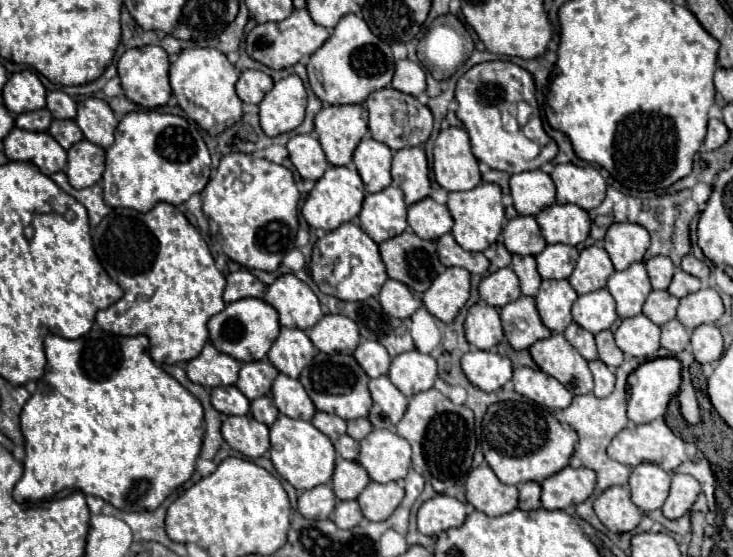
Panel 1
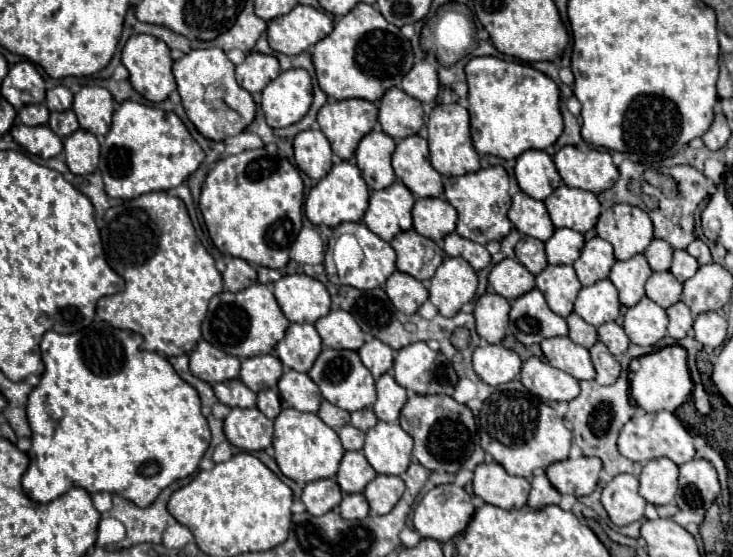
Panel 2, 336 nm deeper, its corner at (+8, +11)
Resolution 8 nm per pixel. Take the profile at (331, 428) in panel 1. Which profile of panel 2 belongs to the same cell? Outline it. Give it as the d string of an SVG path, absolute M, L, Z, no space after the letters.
M323 401L323 403L321 403L317 415L319 415L321 421L327 423L331 429L339 429L339 427L343 427L343 425L349 423L349 413L343 411L343 409L339 409L339 407L335 407L335 405L329 403L329 401Z

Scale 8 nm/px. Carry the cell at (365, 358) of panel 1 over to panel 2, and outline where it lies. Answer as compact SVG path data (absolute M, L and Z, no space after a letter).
M375 337L367 339L357 353L359 353L363 365L373 373L375 379L393 367L393 349Z

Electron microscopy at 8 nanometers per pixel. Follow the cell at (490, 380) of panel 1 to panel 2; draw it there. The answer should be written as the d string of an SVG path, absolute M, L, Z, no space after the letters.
M481 343L473 353L475 373L489 385L501 385L517 379L521 371L521 359L515 351L503 345Z

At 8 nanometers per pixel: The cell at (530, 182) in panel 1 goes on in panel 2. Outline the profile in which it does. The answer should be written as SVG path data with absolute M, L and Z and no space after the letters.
M535 149L525 151L517 157L515 179L523 193L539 201L549 197L561 185L561 177L555 169L553 159L545 151Z

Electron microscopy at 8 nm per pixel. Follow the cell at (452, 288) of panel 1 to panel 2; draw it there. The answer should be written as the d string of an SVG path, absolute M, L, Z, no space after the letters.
M447 257L429 281L429 301L443 317L453 317L469 303L477 289L477 275L463 257Z

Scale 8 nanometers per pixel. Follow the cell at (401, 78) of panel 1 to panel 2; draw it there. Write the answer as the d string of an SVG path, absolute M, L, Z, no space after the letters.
M417 61L411 71L403 77L401 89L419 101L435 101L439 95L435 67L427 61Z

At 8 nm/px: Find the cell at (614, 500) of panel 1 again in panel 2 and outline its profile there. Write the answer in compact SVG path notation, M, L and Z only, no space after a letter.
M627 473L613 477L605 485L601 493L601 503L615 525L619 527L629 525L643 517L645 499L637 493L637 487L639 487L637 477Z

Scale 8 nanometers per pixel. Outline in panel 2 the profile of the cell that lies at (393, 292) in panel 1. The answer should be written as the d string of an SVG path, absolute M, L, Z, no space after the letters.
M395 271L387 283L385 283L385 293L389 295L391 303L405 315L413 315L429 297L427 289L423 287L421 281L415 277Z

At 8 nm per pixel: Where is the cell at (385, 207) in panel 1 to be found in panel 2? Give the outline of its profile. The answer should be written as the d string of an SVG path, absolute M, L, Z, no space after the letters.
M395 181L393 185L371 193L363 223L383 241L391 241L397 233L411 229L413 203L413 193L403 183Z

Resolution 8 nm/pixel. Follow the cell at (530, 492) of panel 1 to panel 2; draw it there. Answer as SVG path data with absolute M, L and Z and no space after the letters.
M533 475L531 477L531 491L529 491L529 499L527 505L541 509L553 503L559 503L561 495L557 493L557 489L549 483L549 479L545 475Z

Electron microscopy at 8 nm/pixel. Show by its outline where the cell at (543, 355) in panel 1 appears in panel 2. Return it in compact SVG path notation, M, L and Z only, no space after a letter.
M569 337L545 339L541 343L541 349L551 367L565 371L579 381L595 377L595 369L591 365L589 351L585 347L573 343Z

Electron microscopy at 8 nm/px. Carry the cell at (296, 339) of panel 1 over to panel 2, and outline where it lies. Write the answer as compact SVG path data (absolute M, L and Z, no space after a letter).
M291 323L285 337L277 343L275 355L287 369L309 371L321 349L321 337L311 323Z

